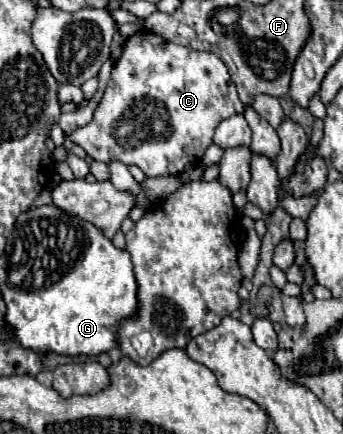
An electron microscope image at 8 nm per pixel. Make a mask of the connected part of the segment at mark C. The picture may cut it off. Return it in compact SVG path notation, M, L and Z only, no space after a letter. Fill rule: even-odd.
M138 31L124 43L122 57L112 69L112 77L98 107L94 109L92 121L68 137L94 161L120 161L124 165L136 165L146 173L146 177L182 175L184 169L198 163L212 145L212 135L218 123L232 115L240 115L242 111L244 105L238 99L236 85L230 79L226 65L214 53L176 45L150 31Z

